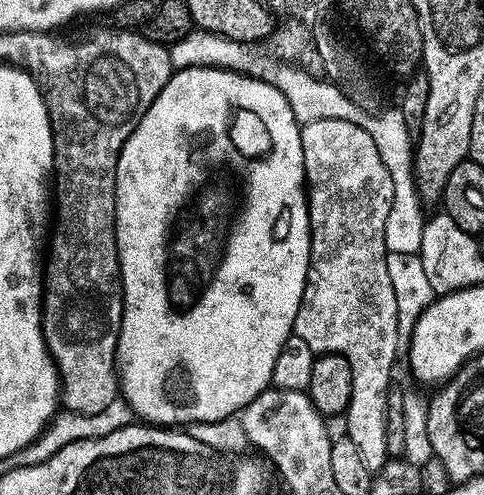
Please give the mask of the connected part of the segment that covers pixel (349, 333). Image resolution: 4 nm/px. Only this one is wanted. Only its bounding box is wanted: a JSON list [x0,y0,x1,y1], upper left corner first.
[293,118,398,473]

